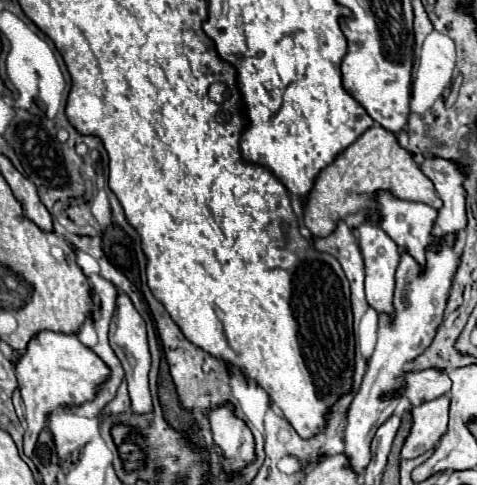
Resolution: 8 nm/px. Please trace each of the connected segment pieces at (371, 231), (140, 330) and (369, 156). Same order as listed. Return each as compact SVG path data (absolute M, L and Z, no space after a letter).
M373 214L371 222L363 222L357 228L359 234L359 248L363 254L365 262L365 298L367 304L377 312L377 314L387 314L393 316L393 292L395 292L395 270L399 264L399 250L395 248L395 242L377 226L377 216Z
M119 290L117 294L117 308L111 320L111 330L109 330L109 344L115 352L115 356L121 360L123 370L125 370L125 380L129 384L129 396L131 396L131 410L133 414L151 414L151 394L149 394L149 366L151 366L151 354L147 346L147 332L145 332L145 322L135 310L131 298Z
M375 124L365 130L349 148L345 148L331 166L323 168L315 180L315 188L305 202L305 226L313 236L327 236L333 232L339 218L355 214L373 202L375 190L391 190L395 196L413 202L425 202L435 210L441 210L443 202L437 196L433 182L423 174L413 154L403 148L397 136L383 126Z

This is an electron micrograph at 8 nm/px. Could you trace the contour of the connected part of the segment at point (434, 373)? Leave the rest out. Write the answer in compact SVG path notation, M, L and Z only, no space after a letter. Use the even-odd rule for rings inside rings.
M427 368L421 372L407 372L407 388L405 396L409 398L411 406L419 406L423 402L435 400L451 390L451 378L447 370L441 368Z

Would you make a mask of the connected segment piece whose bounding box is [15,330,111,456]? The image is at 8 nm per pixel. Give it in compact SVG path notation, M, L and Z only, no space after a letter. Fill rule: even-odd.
M49 330L39 332L29 342L29 348L21 356L15 370L17 370L19 390L25 402L25 418L27 418L25 454L27 456L33 454L39 432L47 428L47 420L57 408L91 402L97 396L97 390L111 376L109 366L91 348L83 346L75 334L59 334Z

